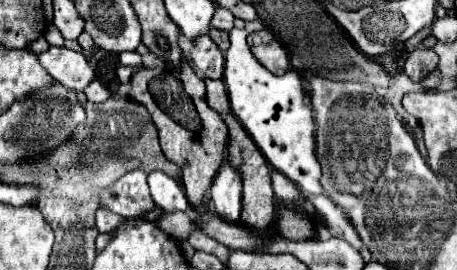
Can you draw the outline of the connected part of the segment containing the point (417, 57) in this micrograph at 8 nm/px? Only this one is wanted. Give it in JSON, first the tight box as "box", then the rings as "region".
{"box":[403,47,439,81],"region":[[[417,47],[413,49],[405,63],[403,63],[403,71],[413,79],[413,81],[421,81],[427,73],[431,73],[437,67],[439,59],[437,53],[433,49],[425,49],[425,47]]]}

